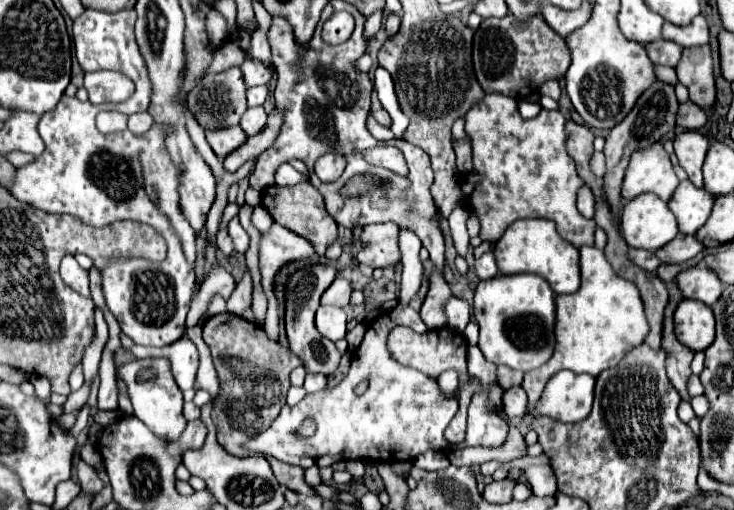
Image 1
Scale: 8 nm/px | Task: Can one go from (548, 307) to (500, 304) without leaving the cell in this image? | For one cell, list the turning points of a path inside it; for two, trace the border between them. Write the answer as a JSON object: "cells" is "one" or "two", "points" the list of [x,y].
{"cells":"one","points":[[524,307]]}

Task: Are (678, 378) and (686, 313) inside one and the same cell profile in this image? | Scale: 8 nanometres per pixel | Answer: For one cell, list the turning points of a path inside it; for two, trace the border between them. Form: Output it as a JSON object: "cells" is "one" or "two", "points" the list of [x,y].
{"cells":"two","points":[[674,317],[674,332],[676,338],[683,345],[685,345],[685,347],[688,347],[689,349],[691,349],[691,351],[694,352]]}

